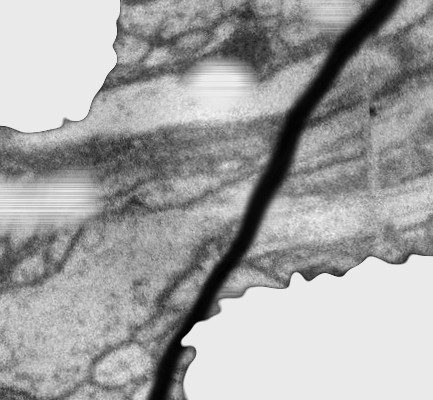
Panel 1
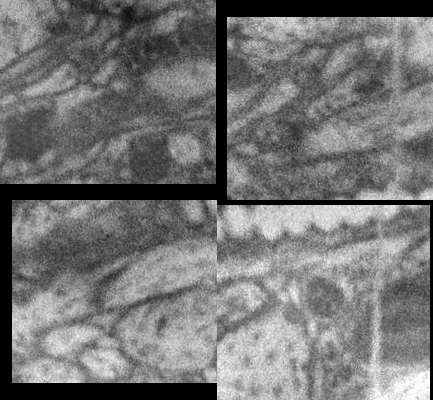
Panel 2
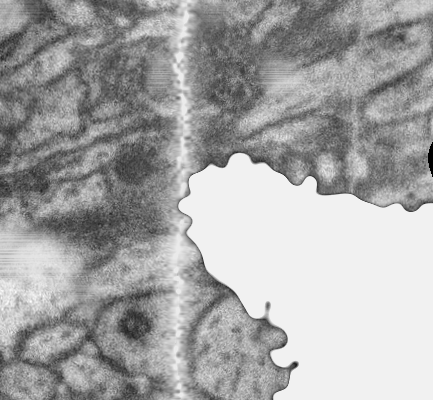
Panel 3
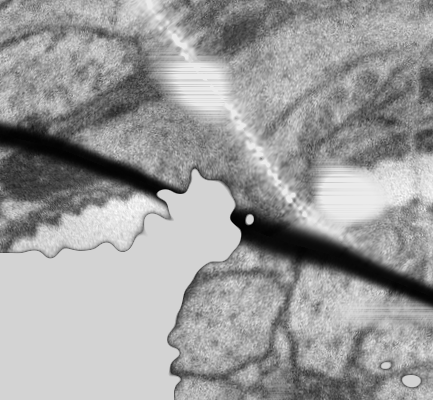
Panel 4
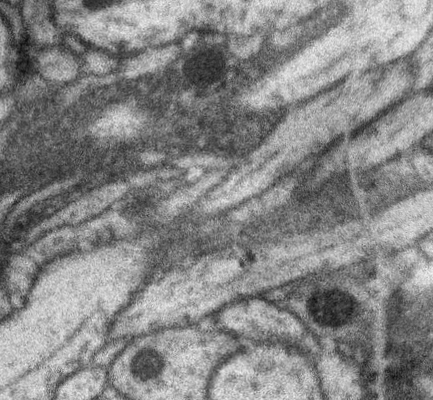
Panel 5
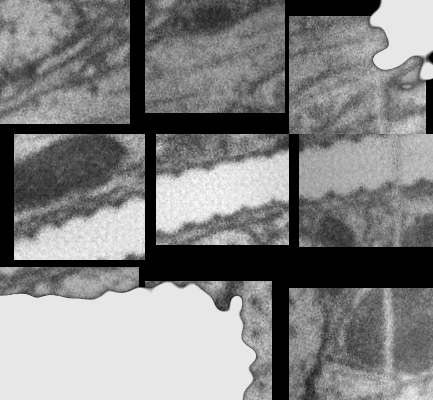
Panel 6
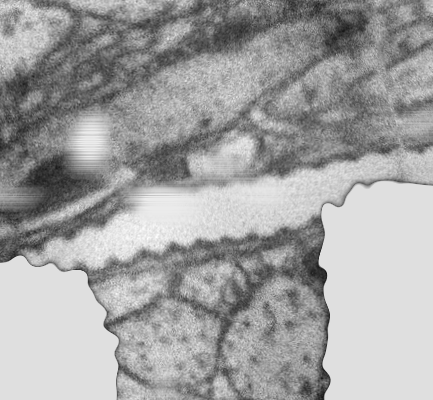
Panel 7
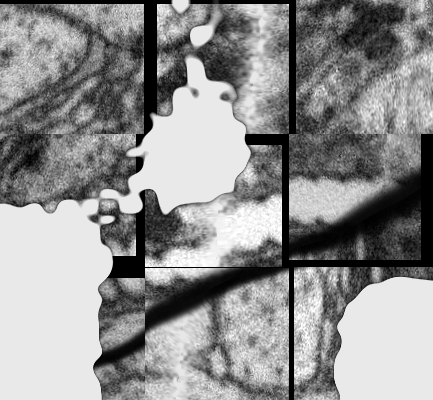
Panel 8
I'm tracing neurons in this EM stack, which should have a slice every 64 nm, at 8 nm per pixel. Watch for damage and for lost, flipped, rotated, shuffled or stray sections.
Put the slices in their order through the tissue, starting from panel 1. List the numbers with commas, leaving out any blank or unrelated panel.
1, 5, 3, 2, 8, 7, 6, 4

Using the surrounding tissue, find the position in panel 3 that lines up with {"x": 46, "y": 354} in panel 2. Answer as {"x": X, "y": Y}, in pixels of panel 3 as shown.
{"x": 12, "y": 355}

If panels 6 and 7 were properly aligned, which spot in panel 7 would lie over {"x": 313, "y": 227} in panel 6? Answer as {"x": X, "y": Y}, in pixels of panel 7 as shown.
{"x": 295, "y": 256}

